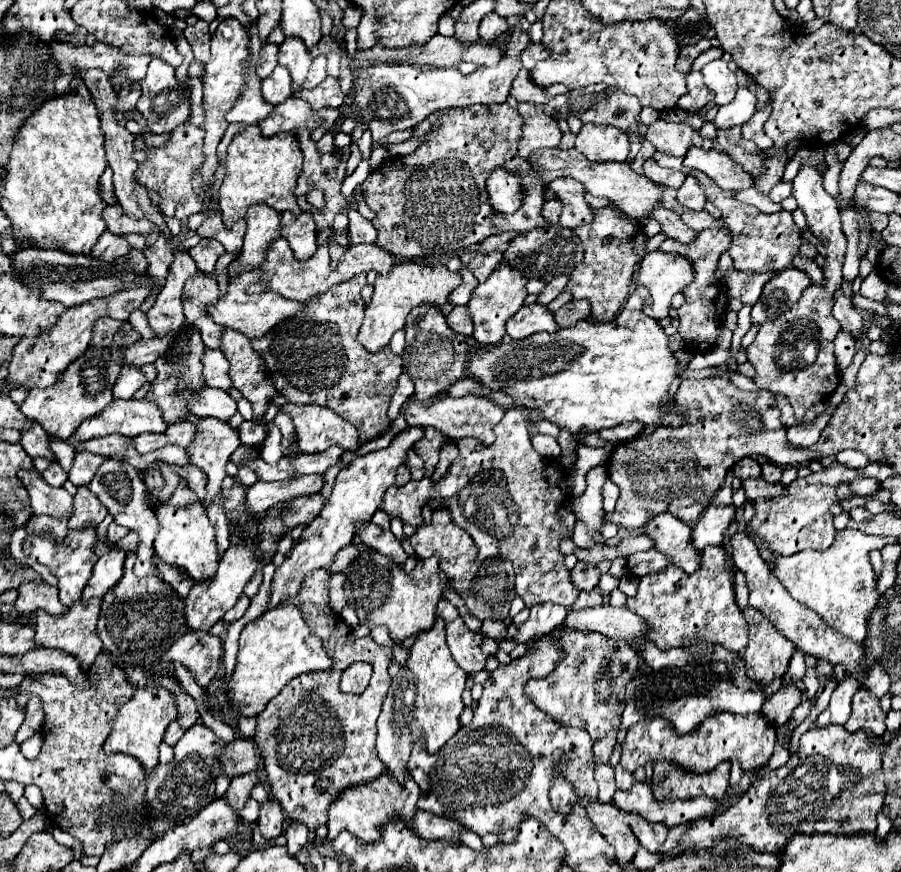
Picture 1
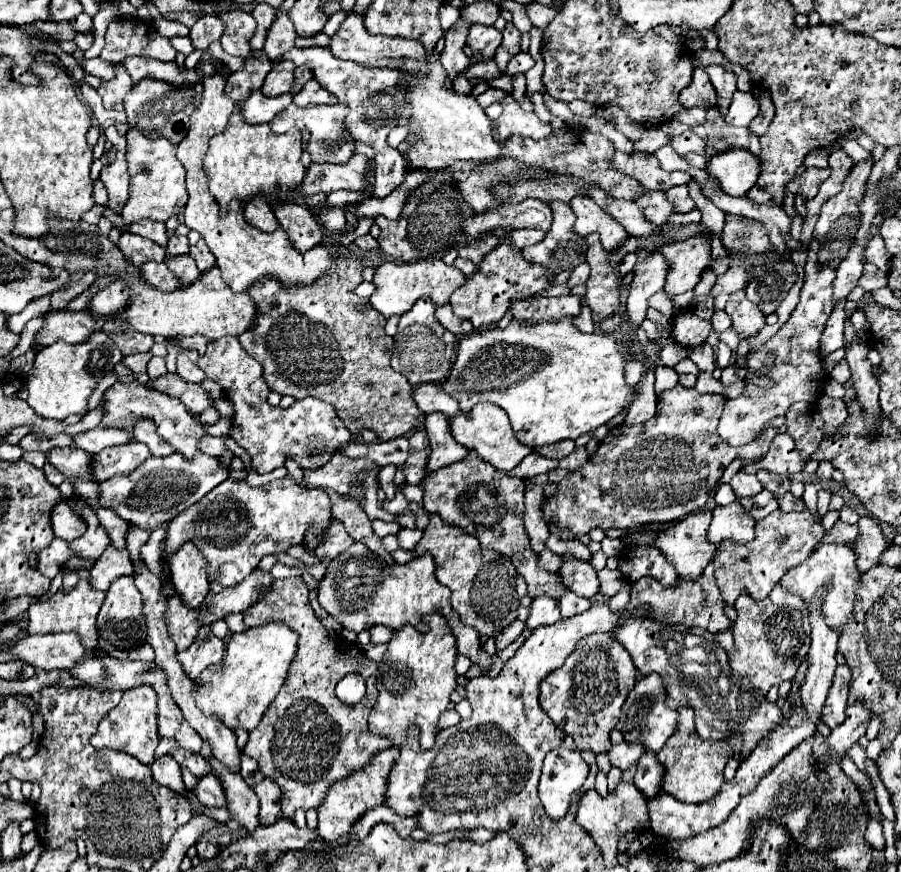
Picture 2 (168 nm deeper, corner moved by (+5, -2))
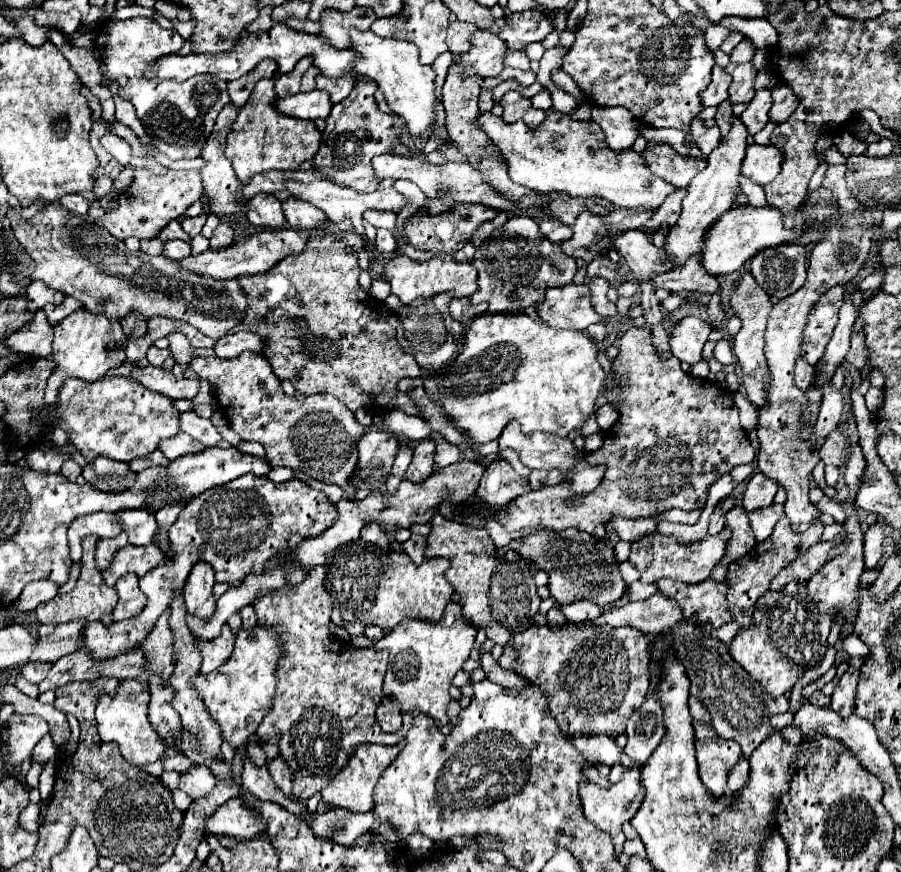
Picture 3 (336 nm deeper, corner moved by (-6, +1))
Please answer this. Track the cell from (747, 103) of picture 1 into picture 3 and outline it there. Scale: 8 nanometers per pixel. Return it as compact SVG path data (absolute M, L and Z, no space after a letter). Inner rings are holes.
M767 89L757 91L753 101L741 113L741 119L747 125L749 135L759 133L769 123L769 109L771 109L771 91L767 91Z

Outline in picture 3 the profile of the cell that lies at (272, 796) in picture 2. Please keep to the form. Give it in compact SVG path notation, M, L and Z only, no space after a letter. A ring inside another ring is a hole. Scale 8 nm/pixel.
M277 755L269 765L267 765L267 771L269 775L273 777L275 785L285 793L285 795L291 795L291 771L289 771L289 765L285 763L285 759L281 755Z

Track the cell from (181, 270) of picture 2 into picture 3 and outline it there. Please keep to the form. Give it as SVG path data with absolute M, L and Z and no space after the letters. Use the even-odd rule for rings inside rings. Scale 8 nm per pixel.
M165 241L165 249L163 249L163 255L171 260L182 260L191 255L191 245L185 243L185 241Z

